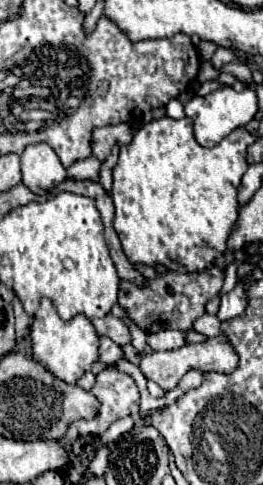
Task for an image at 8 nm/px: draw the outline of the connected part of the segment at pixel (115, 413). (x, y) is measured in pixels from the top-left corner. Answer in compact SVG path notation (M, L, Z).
M109 367L109 369L101 371L101 373L97 375L97 383L95 383L95 387L91 389L91 393L93 393L93 395L99 399L99 403L101 403L101 405L99 405L99 413L97 413L93 419L79 419L79 421L73 421L73 423L67 427L67 431L65 431L63 437L59 439L61 445L67 447L67 449L71 449L73 443L75 443L79 437L87 437L87 435L97 437L97 435L103 435L113 421L123 419L123 417L129 417L129 415L135 415L135 413L139 411L137 385L135 385L135 381L133 381L127 373L123 373L123 371L119 371L119 369Z

